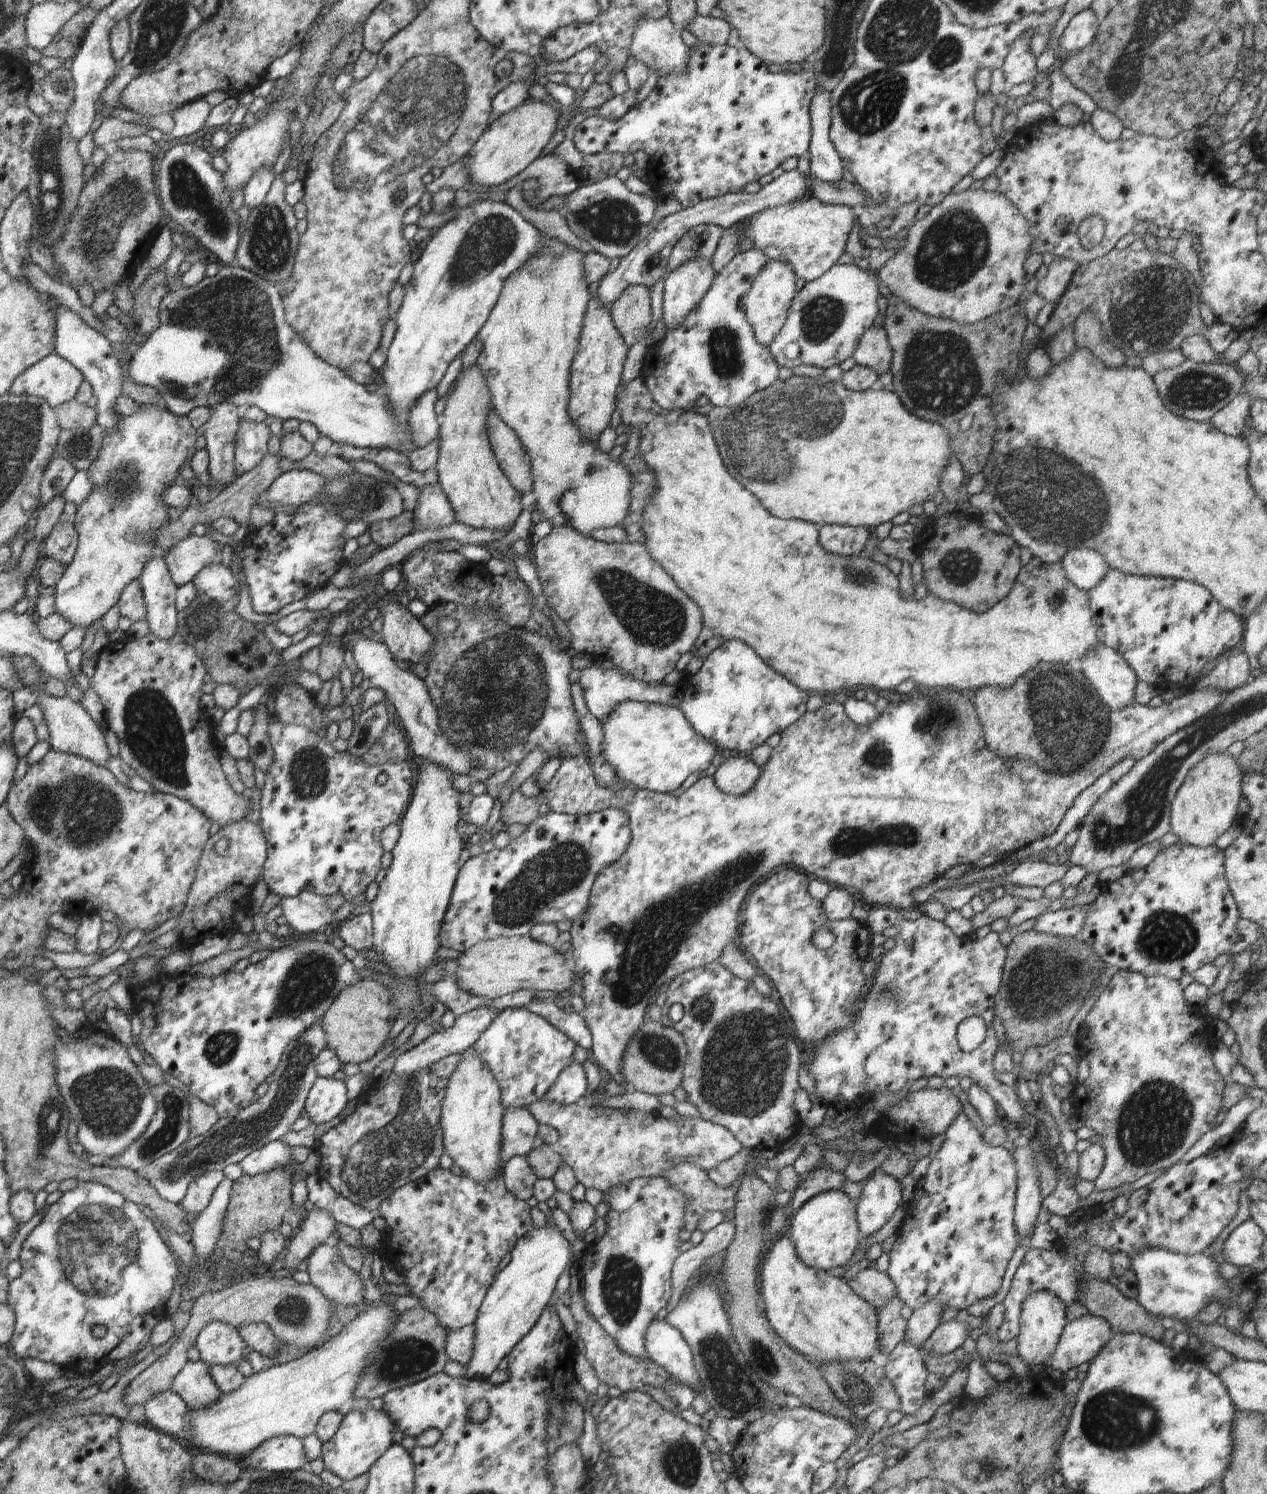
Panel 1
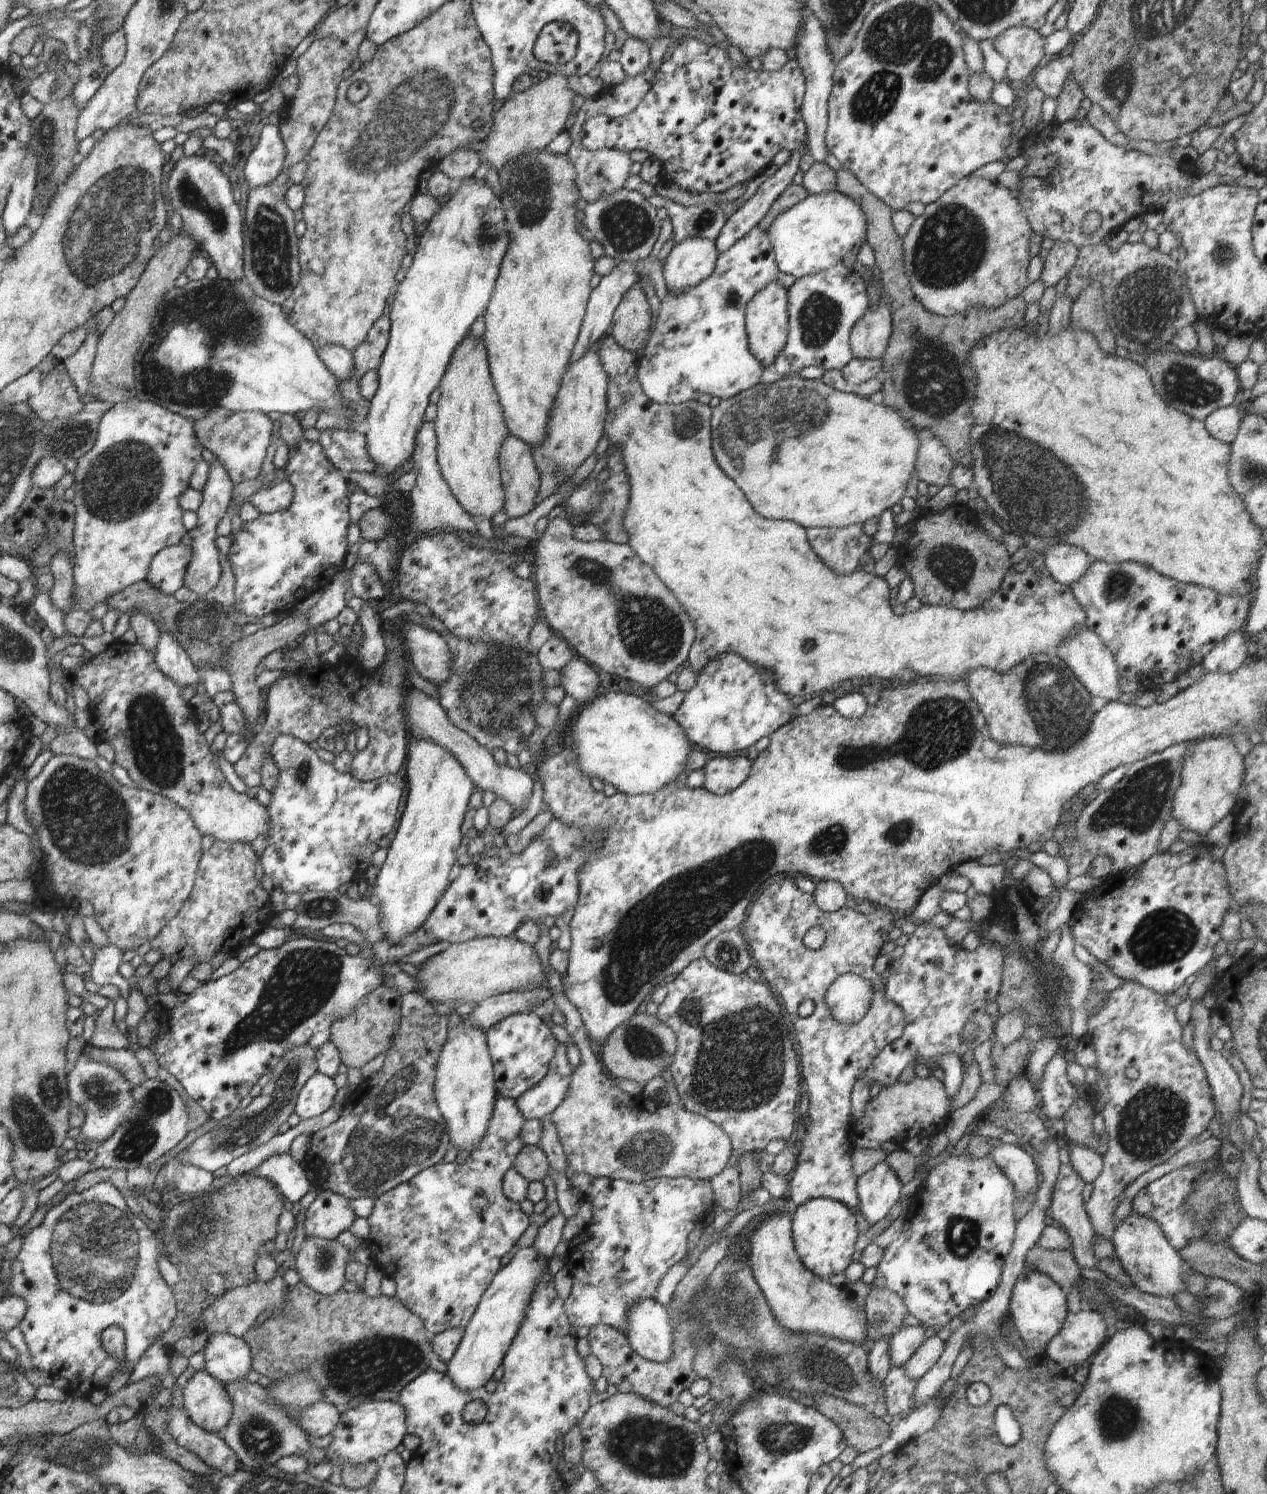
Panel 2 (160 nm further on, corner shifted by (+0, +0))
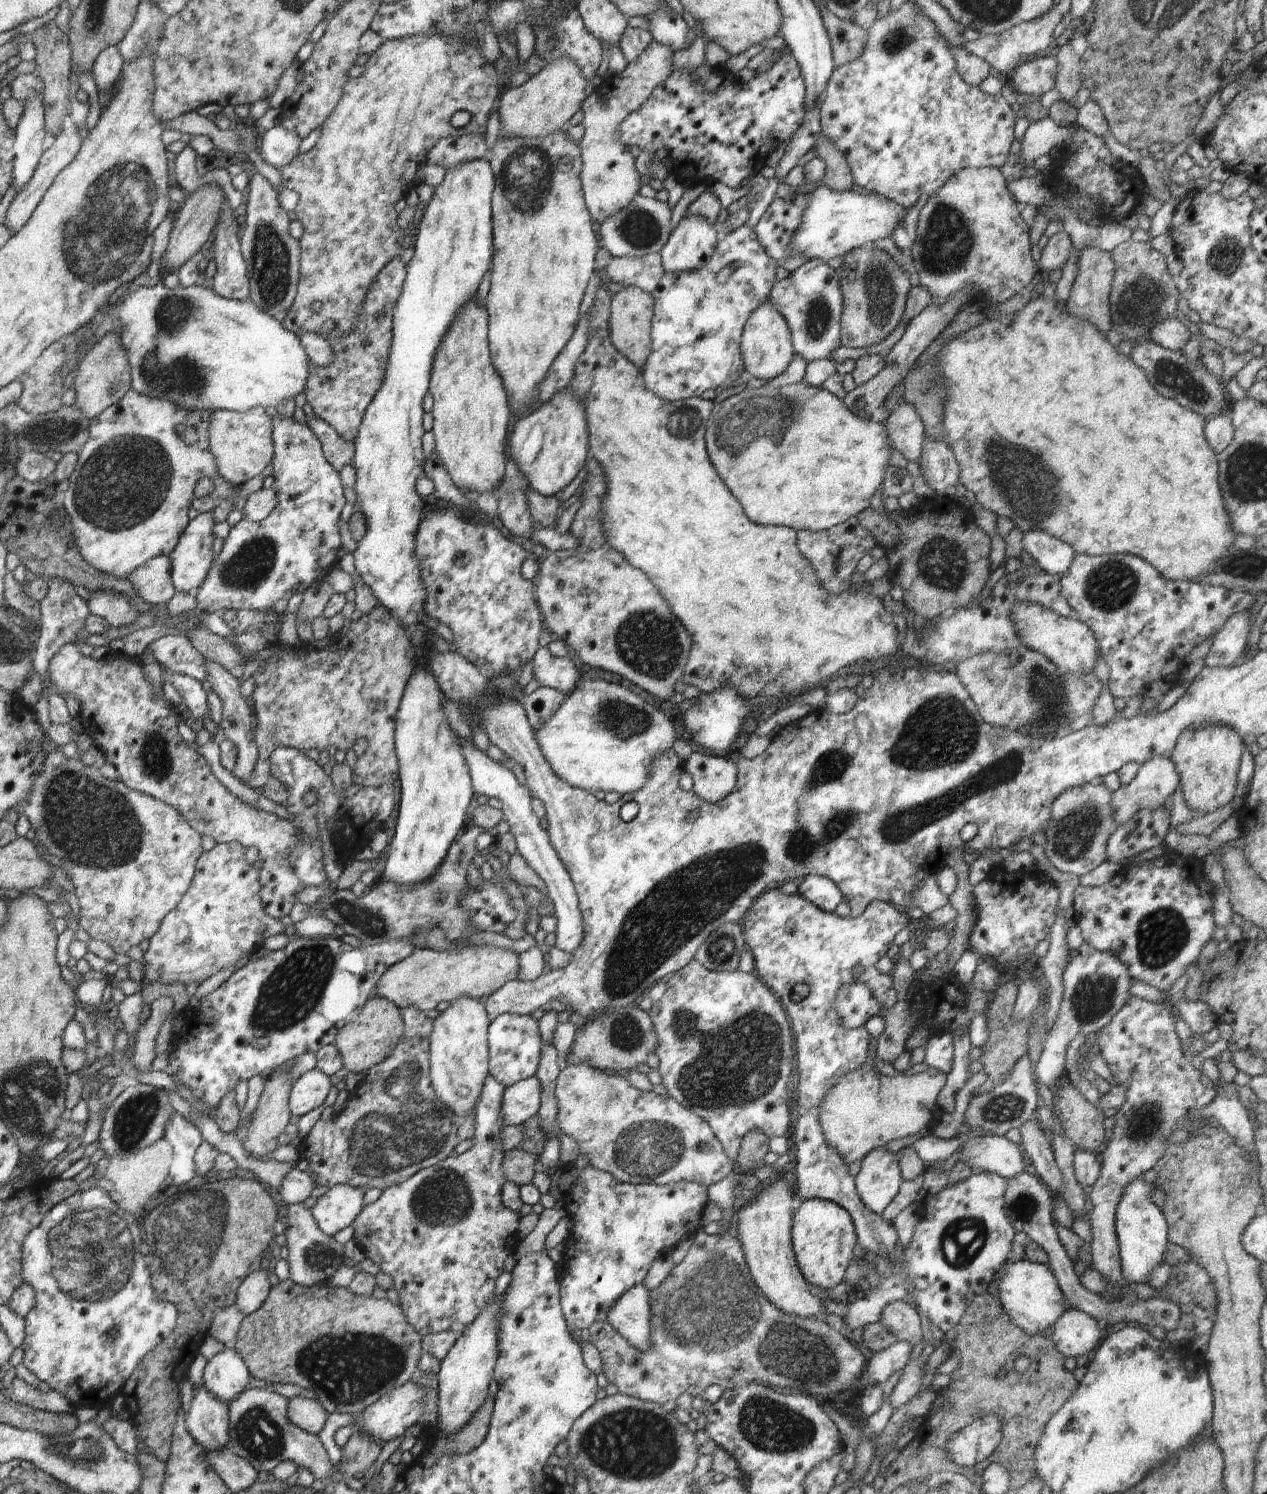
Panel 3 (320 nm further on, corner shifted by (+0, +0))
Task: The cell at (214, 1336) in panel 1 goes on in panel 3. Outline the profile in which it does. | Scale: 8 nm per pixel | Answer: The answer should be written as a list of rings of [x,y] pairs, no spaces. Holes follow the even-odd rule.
[[[229,1346],[206,1364],[203,1386],[226,1404],[234,1402],[250,1386],[252,1376],[242,1357]]]

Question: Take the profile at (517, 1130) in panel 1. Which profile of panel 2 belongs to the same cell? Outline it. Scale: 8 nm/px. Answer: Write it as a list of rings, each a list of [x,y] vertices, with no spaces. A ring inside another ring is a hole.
[[[496,1094],[497,1099],[494,1103],[494,1108],[492,1109],[491,1119],[488,1121],[488,1126],[486,1127],[483,1139],[480,1140],[479,1145],[473,1148],[470,1156],[464,1159],[464,1162],[460,1164],[457,1163],[436,1163],[430,1168],[422,1170],[413,1176],[408,1182],[400,1183],[395,1186],[392,1190],[385,1192],[382,1196],[375,1199],[373,1204],[372,1212],[368,1216],[367,1221],[370,1226],[370,1233],[367,1237],[374,1246],[374,1264],[379,1265],[384,1262],[390,1262],[394,1264],[394,1258],[396,1258],[396,1264],[394,1264],[394,1272],[392,1272],[391,1278],[394,1278],[396,1282],[396,1293],[395,1296],[398,1300],[408,1309],[410,1312],[416,1314],[420,1317],[420,1320],[424,1323],[425,1329],[430,1336],[441,1333],[446,1329],[451,1329],[454,1327],[460,1327],[465,1329],[466,1325],[469,1323],[471,1316],[474,1314],[478,1303],[481,1301],[484,1291],[488,1288],[488,1285],[492,1282],[494,1276],[502,1268],[502,1256],[508,1254],[510,1251],[516,1249],[516,1241],[522,1234],[524,1230],[528,1228],[528,1215],[520,1209],[520,1205],[508,1200],[503,1193],[503,1178],[508,1169],[512,1167],[512,1163],[516,1155],[520,1152],[523,1147],[520,1140],[520,1130],[522,1130],[522,1125],[524,1124],[525,1118],[520,1114],[518,1107],[516,1106],[515,1100]]]

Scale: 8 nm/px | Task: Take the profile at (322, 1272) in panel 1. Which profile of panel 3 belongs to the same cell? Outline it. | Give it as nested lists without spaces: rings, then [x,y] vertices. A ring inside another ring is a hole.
[[[304,1203],[287,1205],[286,1229],[281,1241],[289,1264],[289,1279],[296,1284],[311,1287],[329,1280],[332,1274],[344,1264],[343,1245],[318,1228],[310,1209]]]

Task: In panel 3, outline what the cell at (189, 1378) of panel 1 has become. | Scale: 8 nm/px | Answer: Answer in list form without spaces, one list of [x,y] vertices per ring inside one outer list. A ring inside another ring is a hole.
[[[204,1386],[194,1390],[193,1397],[185,1421],[188,1432],[206,1451],[226,1448],[229,1441],[229,1405]]]

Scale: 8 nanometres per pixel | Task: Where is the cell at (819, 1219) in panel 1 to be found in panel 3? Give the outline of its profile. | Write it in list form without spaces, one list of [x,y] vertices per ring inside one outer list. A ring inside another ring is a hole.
[[[826,1199],[803,1200],[791,1222],[791,1241],[796,1264],[806,1282],[824,1290],[843,1282],[858,1242],[853,1218],[839,1204]]]

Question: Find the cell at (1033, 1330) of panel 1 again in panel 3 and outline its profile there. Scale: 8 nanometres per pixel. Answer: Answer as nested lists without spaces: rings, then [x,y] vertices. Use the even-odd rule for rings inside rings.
[[[1026,1258],[1015,1262],[1008,1260],[996,1271],[995,1280],[998,1282],[996,1288],[999,1290],[996,1298],[1003,1305],[1009,1317],[1026,1334],[1033,1335],[1040,1331],[1043,1332],[1065,1311],[1064,1293],[1049,1265],[1032,1262]]]

